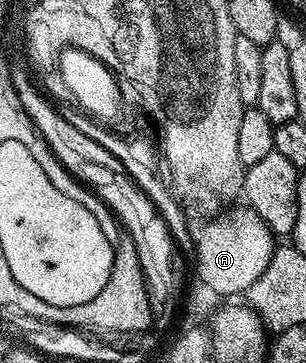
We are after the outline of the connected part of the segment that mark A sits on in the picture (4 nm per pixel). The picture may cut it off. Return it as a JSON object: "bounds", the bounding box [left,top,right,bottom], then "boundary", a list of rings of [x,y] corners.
{"bounds":[195,206,276,297],"boundary":[[[247,206],[229,207],[203,226],[196,240],[195,275],[215,288],[219,297],[245,293],[269,266],[276,249],[275,235]]]}

